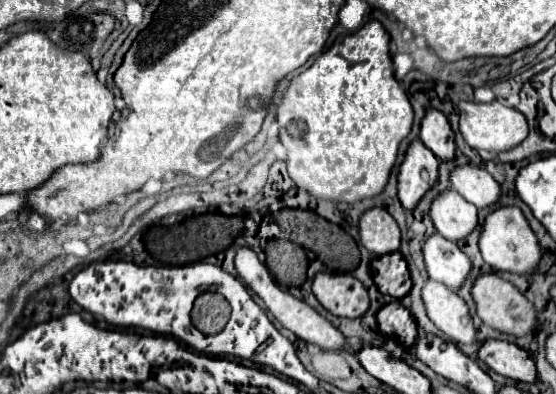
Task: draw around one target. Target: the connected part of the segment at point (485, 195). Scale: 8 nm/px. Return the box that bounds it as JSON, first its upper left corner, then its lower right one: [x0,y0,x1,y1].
[450,163,500,209]

